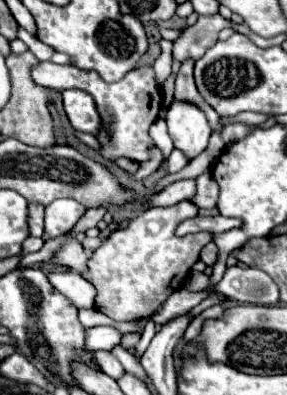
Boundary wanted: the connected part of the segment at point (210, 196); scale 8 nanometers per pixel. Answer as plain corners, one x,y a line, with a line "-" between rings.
205,173
205,175
199,175
197,177
197,193
193,195
191,203
195,203
197,207
215,207
215,201
219,197
219,187
215,183
215,179
211,177
211,173

